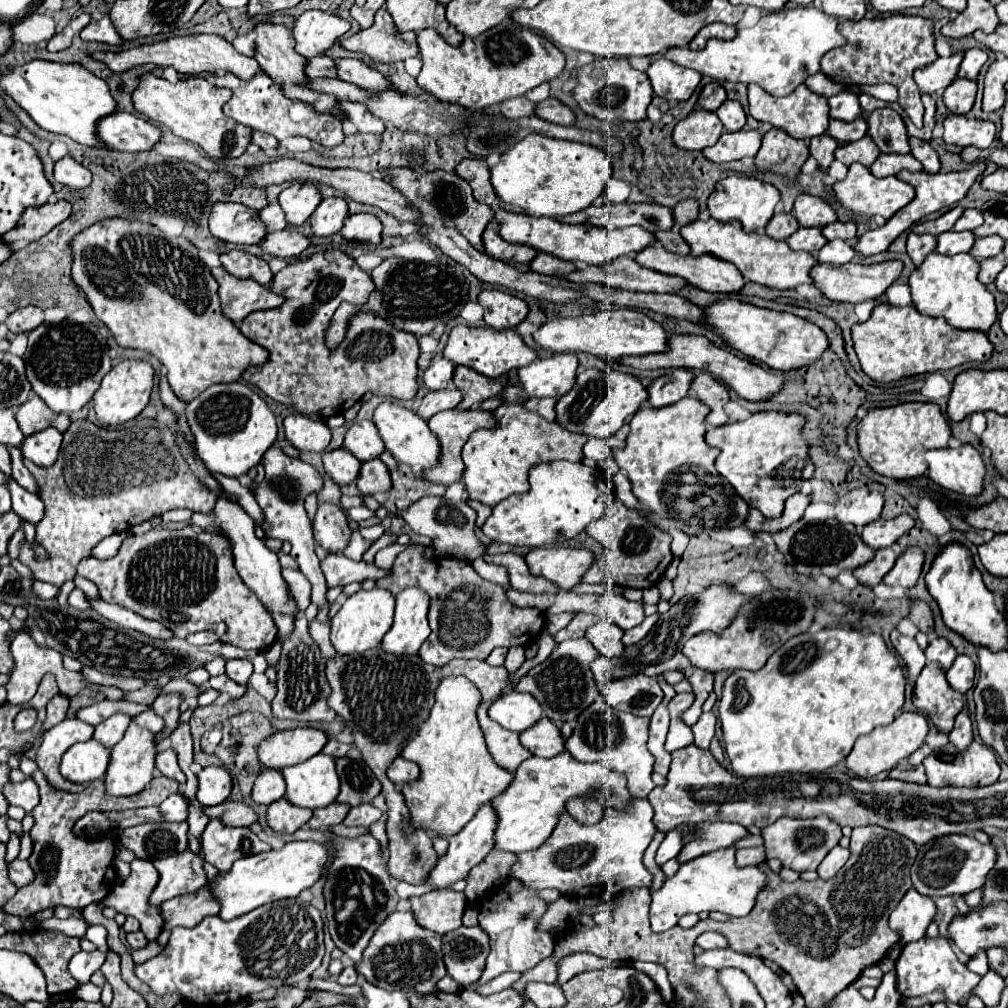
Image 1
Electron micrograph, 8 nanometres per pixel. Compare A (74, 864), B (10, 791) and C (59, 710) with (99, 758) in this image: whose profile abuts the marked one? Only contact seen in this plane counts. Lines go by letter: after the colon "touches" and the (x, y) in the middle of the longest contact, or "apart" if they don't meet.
A: touches (95, 779)
B: apart
C: apart

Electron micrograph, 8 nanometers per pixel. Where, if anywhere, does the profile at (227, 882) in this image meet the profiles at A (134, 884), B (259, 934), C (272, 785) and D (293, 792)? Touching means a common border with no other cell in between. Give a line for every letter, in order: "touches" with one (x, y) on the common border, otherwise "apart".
A: apart
B: touches (254, 908)
C: apart
D: apart

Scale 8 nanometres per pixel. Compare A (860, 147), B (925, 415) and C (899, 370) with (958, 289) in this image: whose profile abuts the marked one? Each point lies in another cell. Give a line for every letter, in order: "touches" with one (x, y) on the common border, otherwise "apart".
A: apart
B: apart
C: touches (946, 321)

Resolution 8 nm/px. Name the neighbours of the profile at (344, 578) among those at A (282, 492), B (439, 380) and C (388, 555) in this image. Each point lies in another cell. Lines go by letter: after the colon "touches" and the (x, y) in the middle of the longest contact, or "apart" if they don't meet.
A: touches (323, 574)
B: apart
C: touches (380, 568)

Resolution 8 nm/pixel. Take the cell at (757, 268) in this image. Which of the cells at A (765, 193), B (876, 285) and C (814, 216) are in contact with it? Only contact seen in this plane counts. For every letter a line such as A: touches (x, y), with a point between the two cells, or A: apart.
A: touches (737, 220)
B: touches (809, 273)
C: apart

